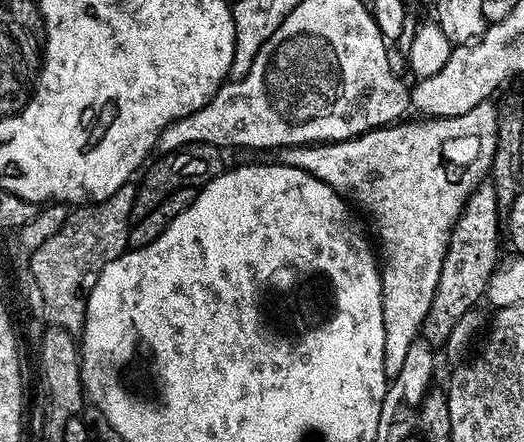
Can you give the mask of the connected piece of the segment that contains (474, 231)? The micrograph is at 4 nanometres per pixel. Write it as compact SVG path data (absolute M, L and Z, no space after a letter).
M482 182L467 198L461 216L449 235L449 245L443 258L437 289L430 304L429 315L423 325L424 339L428 340L430 345L444 345L457 320L465 312L474 309L477 304L475 302L480 296L482 299L486 295L489 278L499 263L497 219L499 213L495 190L492 183Z

